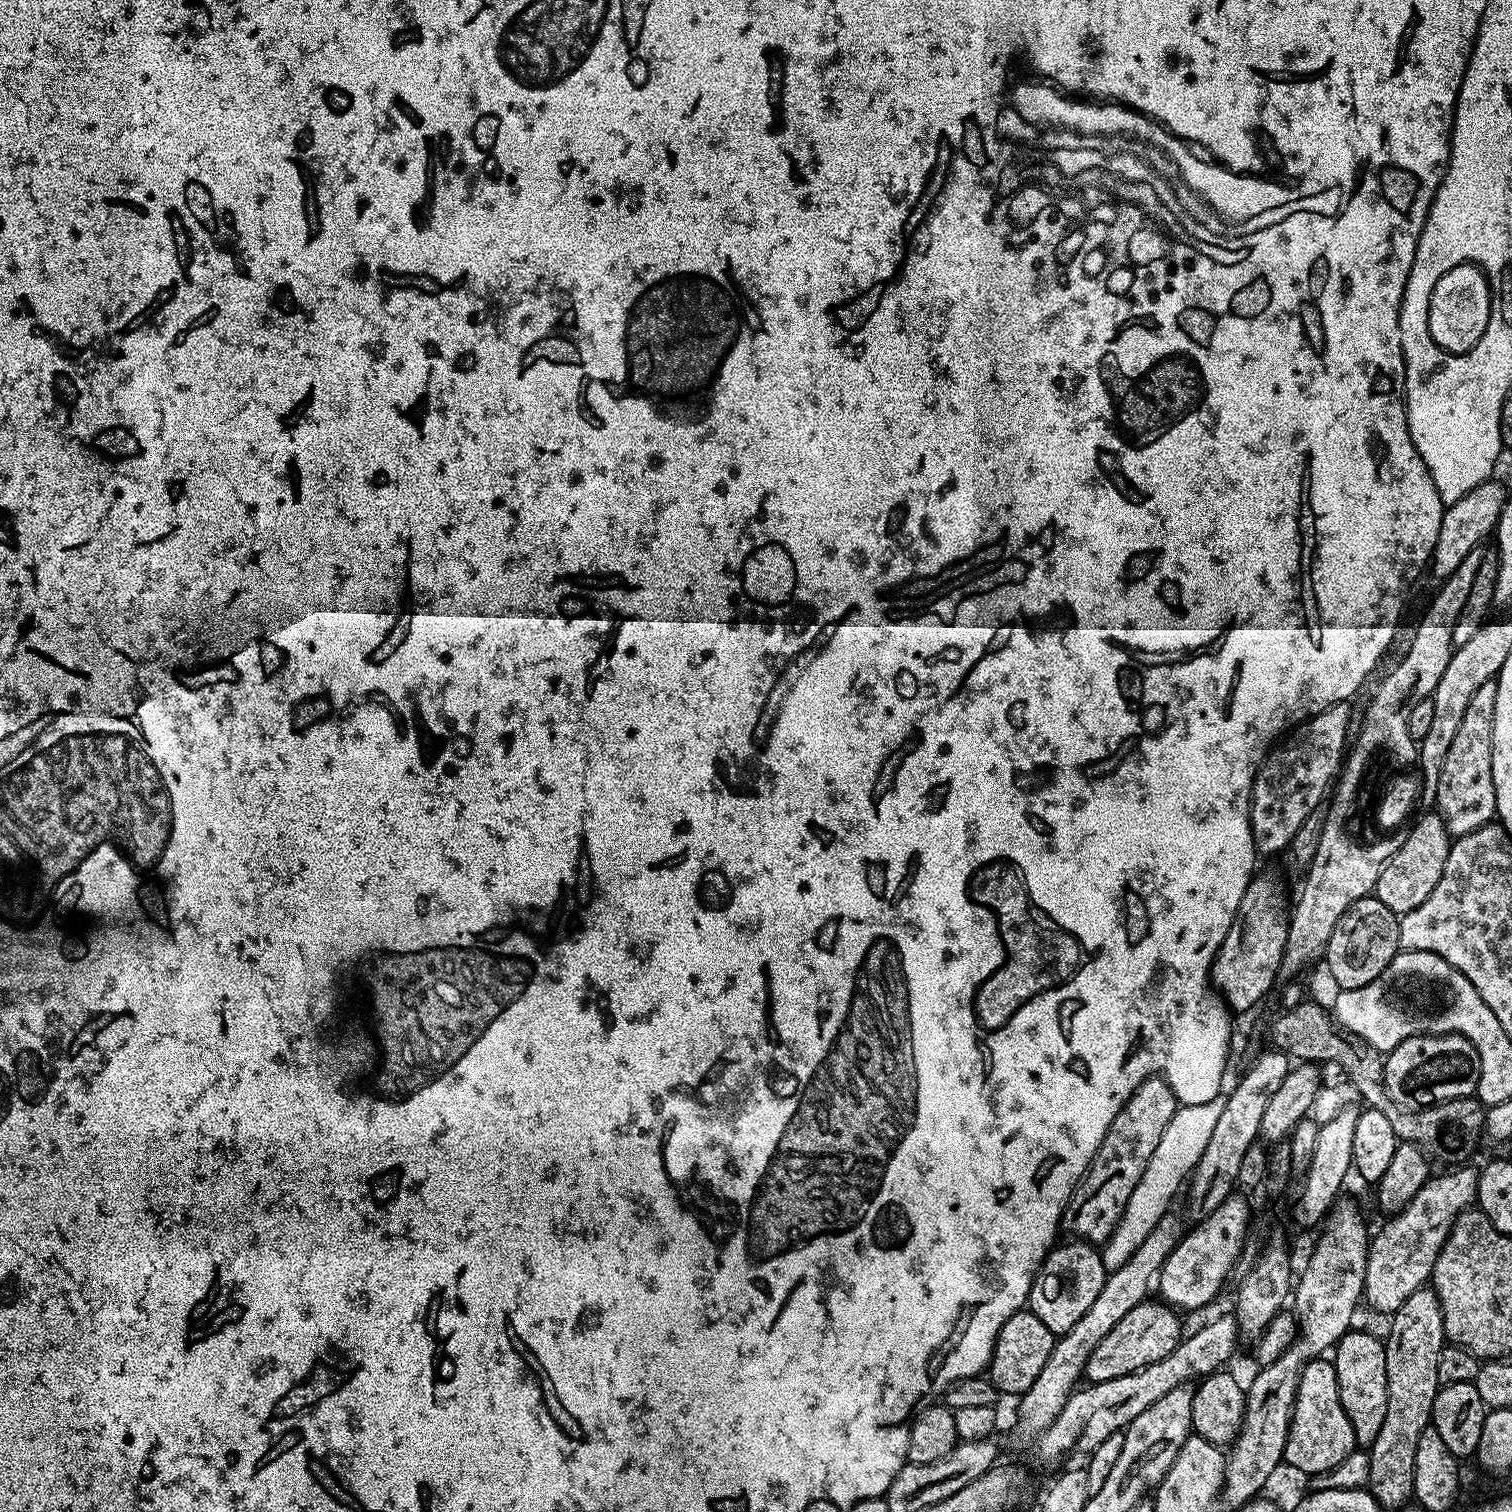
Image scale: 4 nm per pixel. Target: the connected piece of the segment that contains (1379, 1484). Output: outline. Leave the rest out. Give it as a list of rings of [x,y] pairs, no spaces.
[[[1431,1287],[1419,1288],[1397,1312],[1391,1313],[1392,1325],[1388,1328],[1388,1336],[1384,1340],[1386,1350],[1386,1418],[1382,1418],[1382,1430],[1378,1430],[1378,1438],[1374,1438],[1372,1447],[1367,1449],[1368,1484],[1371,1492],[1381,1506],[1381,1509],[1400,1508],[1407,1500],[1413,1499],[1414,1493],[1414,1454],[1418,1454],[1418,1438],[1422,1438],[1422,1430],[1432,1423],[1432,1407],[1434,1398],[1442,1387],[1438,1378],[1438,1354],[1442,1354],[1446,1337],[1444,1334],[1444,1319],[1440,1313],[1440,1303]]]

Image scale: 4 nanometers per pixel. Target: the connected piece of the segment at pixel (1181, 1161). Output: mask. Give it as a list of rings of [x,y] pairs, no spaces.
[[[1218,1095],[1208,1102],[1177,1107],[1146,1166],[1146,1174],[1142,1174],[1138,1186],[1134,1186],[1134,1194],[1130,1194],[1130,1202],[1126,1202],[1126,1210],[1118,1226],[1112,1232],[1112,1237],[1103,1245],[1104,1266],[1109,1273],[1124,1265],[1130,1254],[1134,1254],[1134,1250],[1142,1246],[1150,1230],[1154,1230],[1160,1219],[1169,1213],[1171,1208],[1168,1207],[1171,1206],[1176,1191],[1185,1187],[1193,1168],[1202,1158],[1202,1150],[1206,1150],[1206,1142],[1210,1142],[1210,1134],[1214,1134],[1214,1125],[1222,1115],[1224,1101],[1225,1097]]]

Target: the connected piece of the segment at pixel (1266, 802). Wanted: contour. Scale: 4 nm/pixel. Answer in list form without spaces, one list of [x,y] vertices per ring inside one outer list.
[[[1348,702],[1335,704],[1322,710],[1317,716],[1311,716],[1303,724],[1291,729],[1265,756],[1263,764],[1256,771],[1256,780],[1252,784],[1252,805],[1248,811],[1257,853],[1280,852],[1283,848],[1285,851],[1291,845],[1294,834],[1298,834],[1302,822],[1306,822],[1306,814],[1310,814],[1310,810],[1314,810],[1314,806],[1318,806],[1318,802],[1322,802],[1329,795],[1346,759],[1352,706]]]

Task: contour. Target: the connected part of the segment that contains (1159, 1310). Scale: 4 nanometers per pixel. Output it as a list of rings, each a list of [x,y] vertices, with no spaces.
[[[1164,1302],[1152,1303],[1134,1306],[1134,1310],[1130,1310],[1130,1314],[1126,1314],[1126,1318],[1122,1318],[1122,1322],[1118,1322],[1114,1330],[1110,1330],[1106,1338],[1102,1338],[1102,1342],[1098,1342],[1098,1350],[1090,1354],[1087,1366],[1090,1376],[1092,1372],[1093,1381],[1106,1382],[1107,1379],[1134,1374],[1151,1363],[1160,1362],[1180,1344],[1182,1333],[1180,1334],[1180,1320],[1176,1317],[1177,1309]]]

